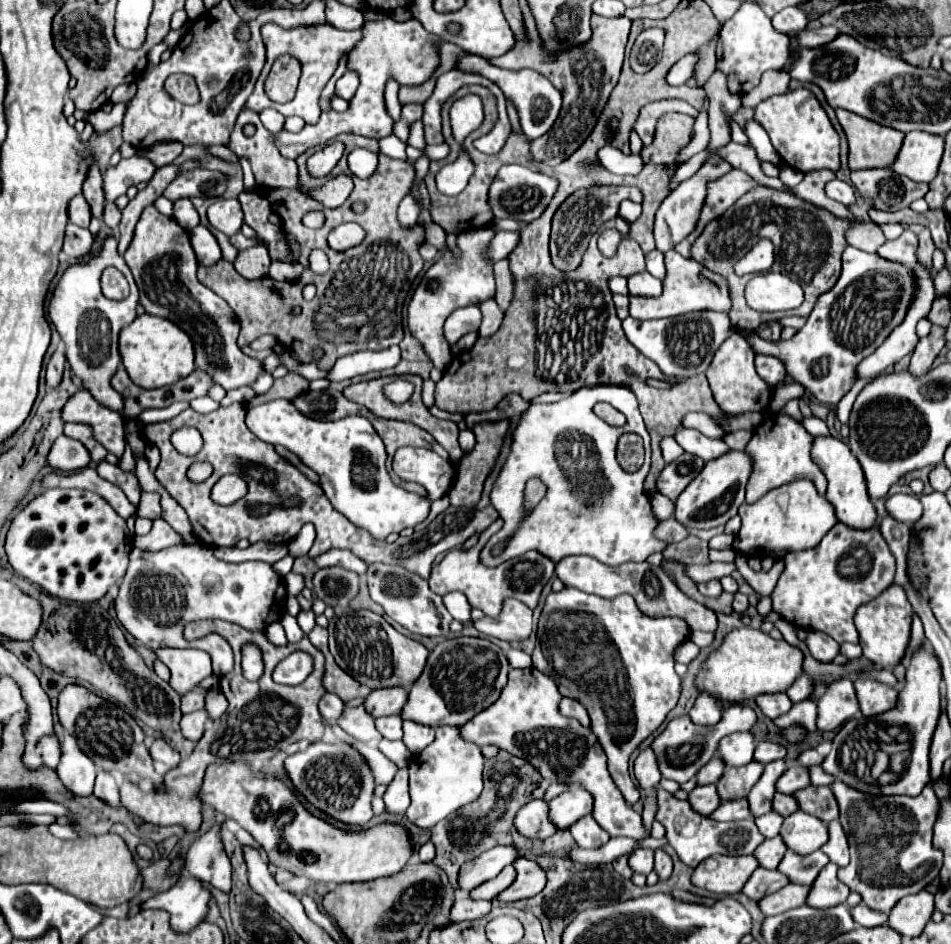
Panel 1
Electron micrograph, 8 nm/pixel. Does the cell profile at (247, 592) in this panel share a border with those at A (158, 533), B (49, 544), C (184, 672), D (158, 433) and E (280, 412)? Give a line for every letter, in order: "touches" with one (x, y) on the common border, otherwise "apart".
A: touches (156, 550)
B: touches (126, 568)
C: touches (166, 647)
D: touches (207, 544)
E: apart

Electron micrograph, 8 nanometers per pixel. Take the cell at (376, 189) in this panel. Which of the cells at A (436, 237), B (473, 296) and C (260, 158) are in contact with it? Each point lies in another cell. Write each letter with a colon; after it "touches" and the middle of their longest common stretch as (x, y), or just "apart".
A: touches (423, 234)
B: touches (404, 314)
C: touches (280, 188)

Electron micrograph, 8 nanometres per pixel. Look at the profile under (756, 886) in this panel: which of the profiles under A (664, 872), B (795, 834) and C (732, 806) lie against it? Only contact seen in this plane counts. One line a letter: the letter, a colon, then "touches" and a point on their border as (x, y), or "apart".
A: apart
B: apart
C: apart

